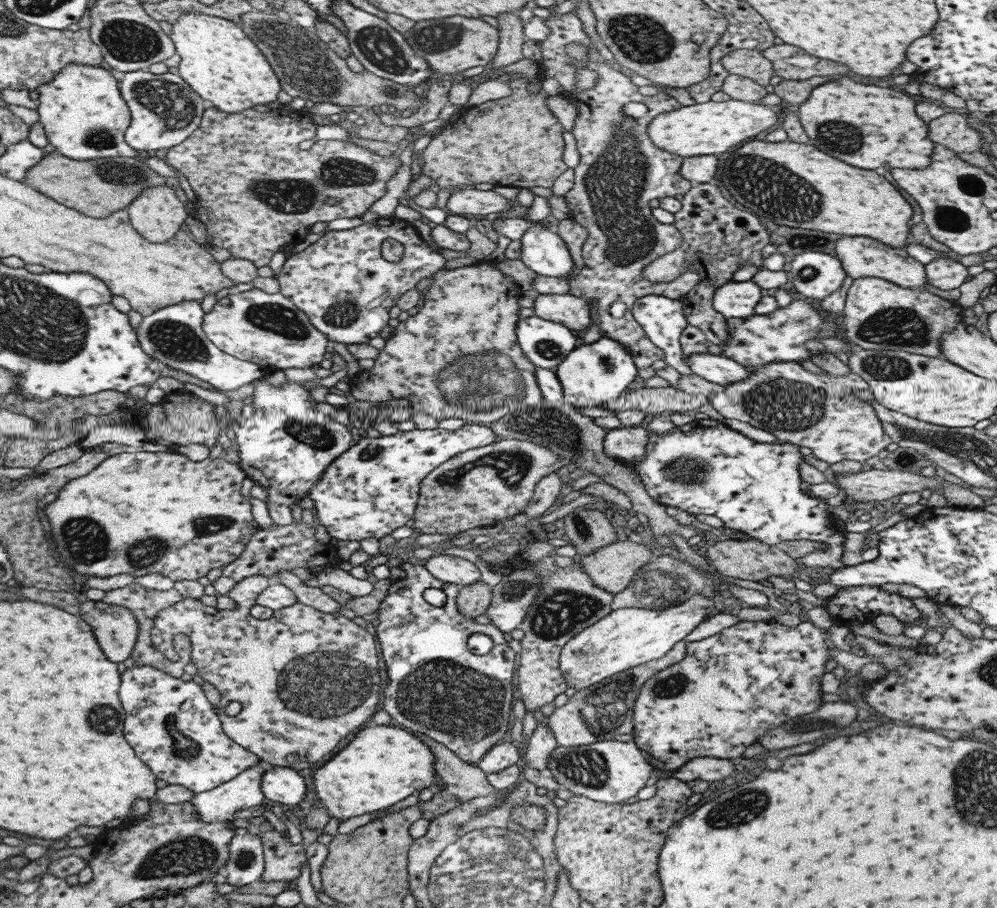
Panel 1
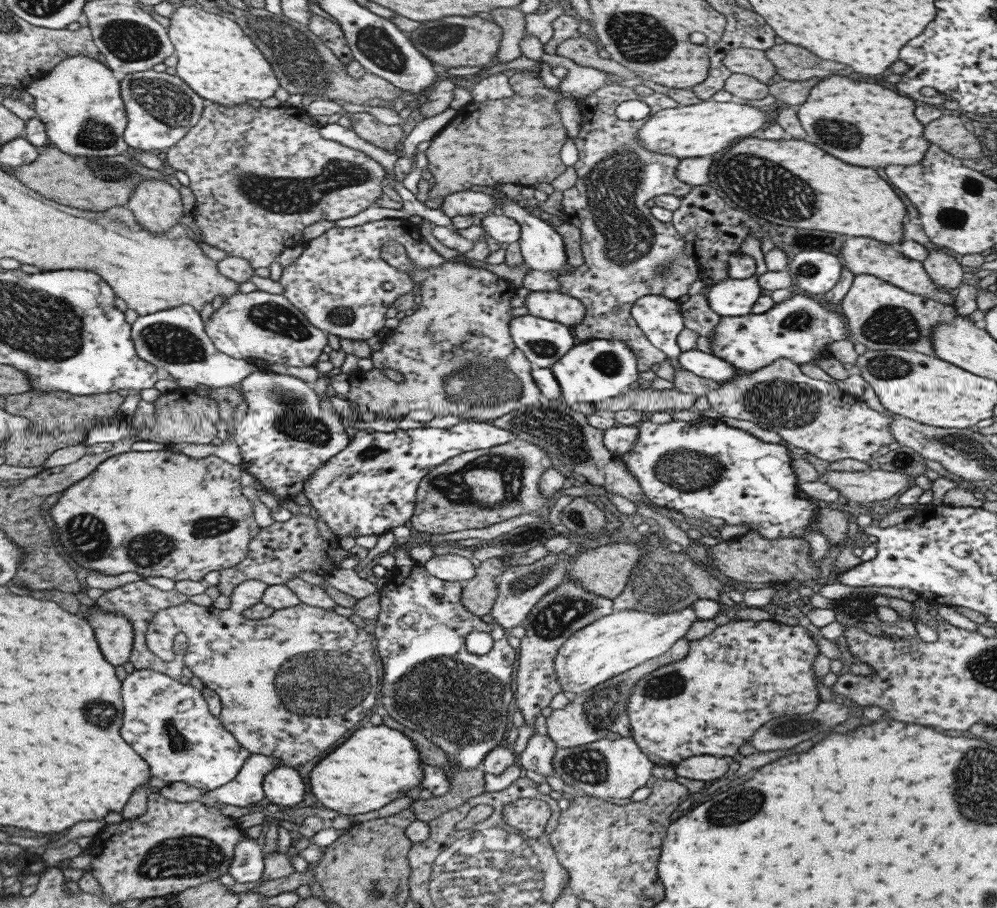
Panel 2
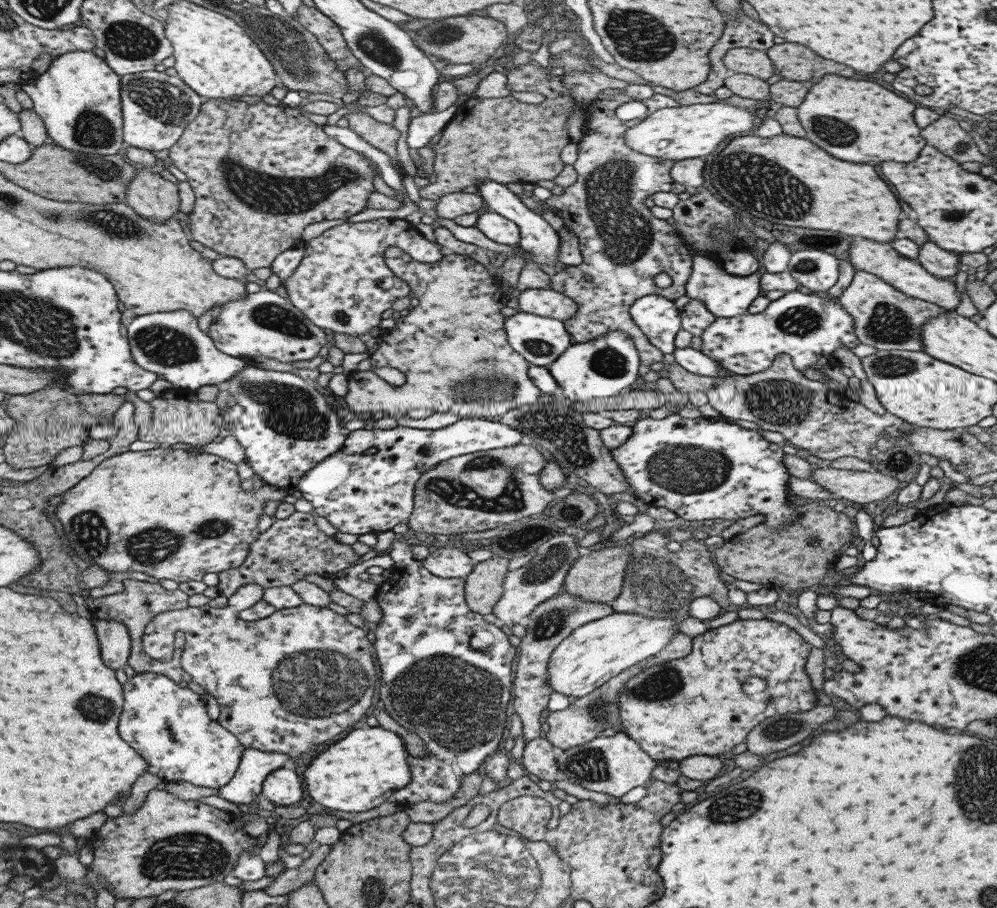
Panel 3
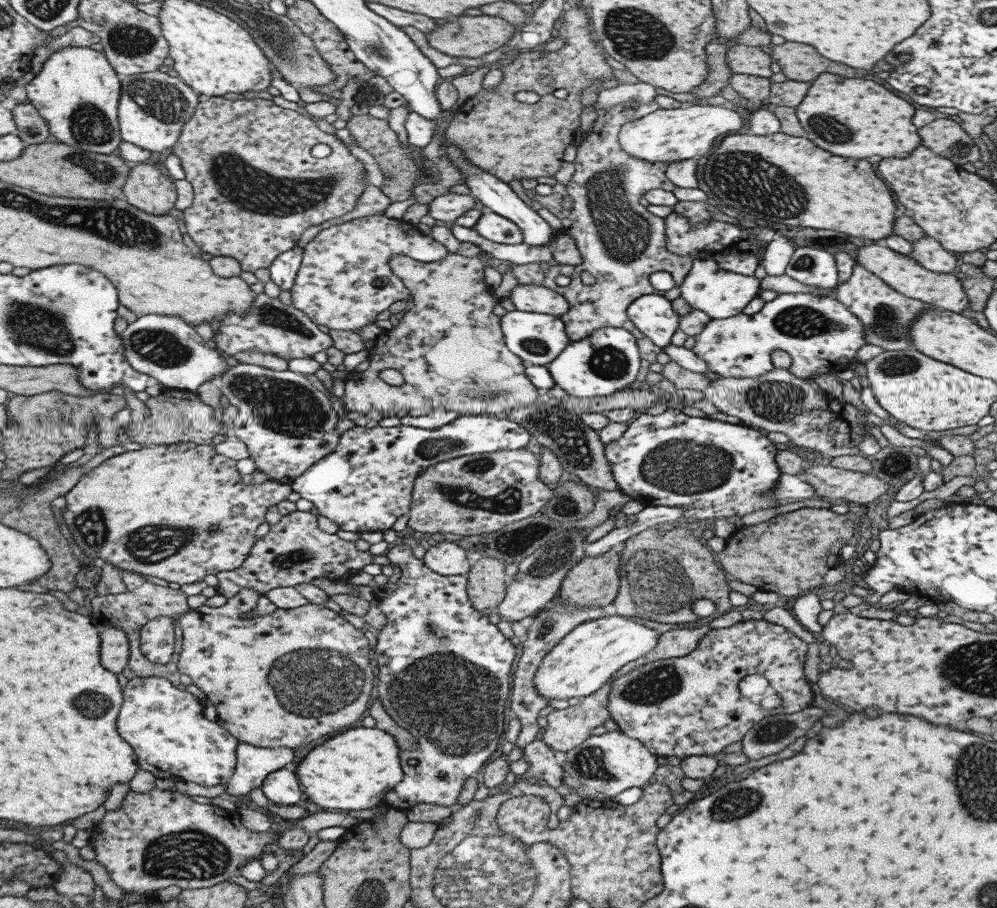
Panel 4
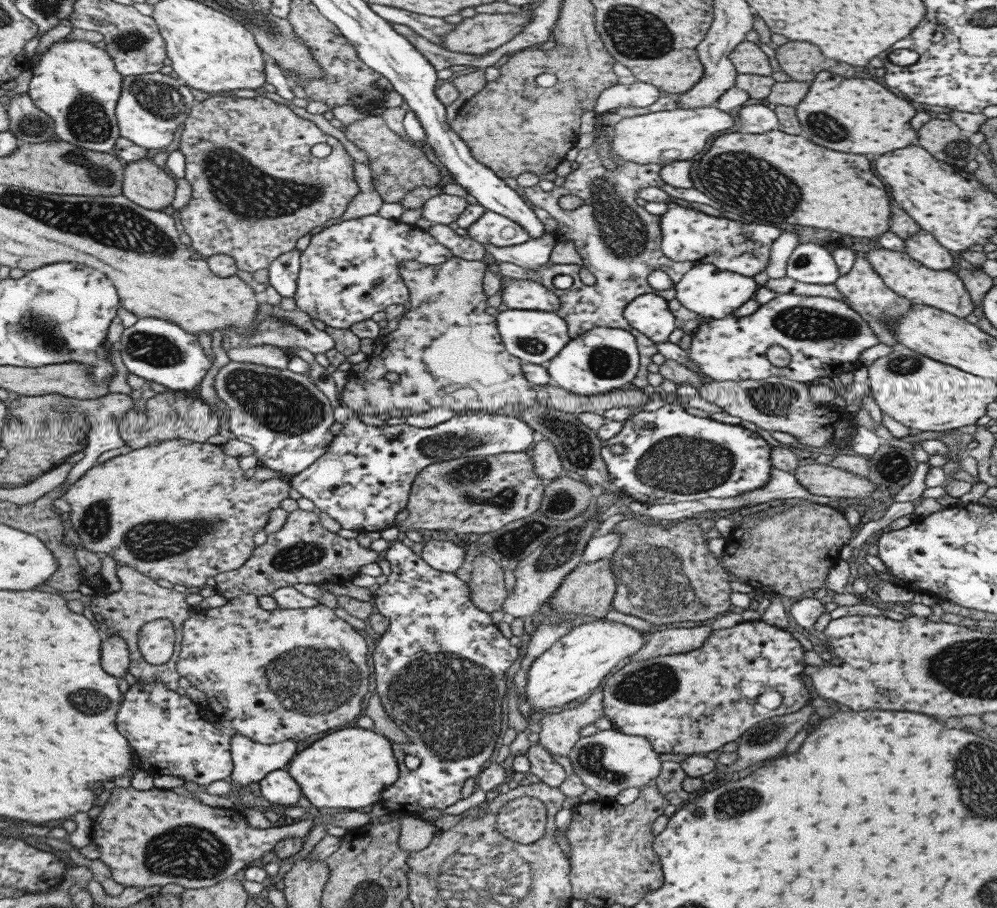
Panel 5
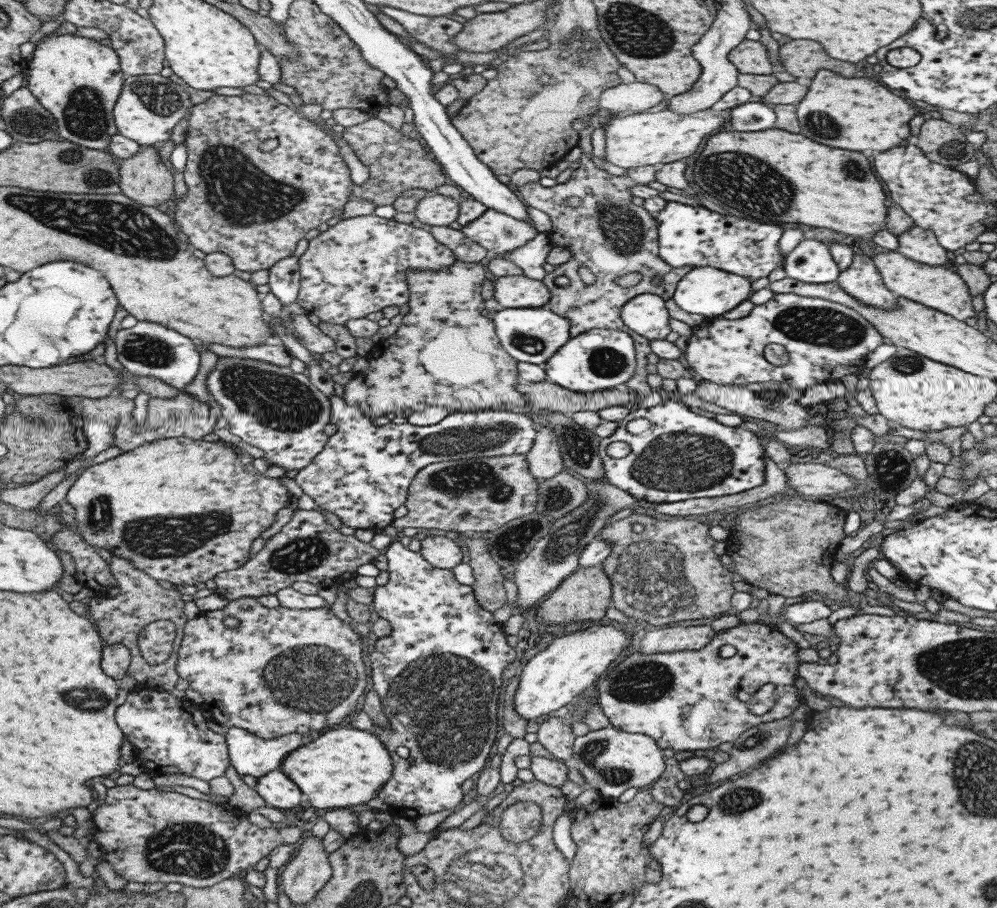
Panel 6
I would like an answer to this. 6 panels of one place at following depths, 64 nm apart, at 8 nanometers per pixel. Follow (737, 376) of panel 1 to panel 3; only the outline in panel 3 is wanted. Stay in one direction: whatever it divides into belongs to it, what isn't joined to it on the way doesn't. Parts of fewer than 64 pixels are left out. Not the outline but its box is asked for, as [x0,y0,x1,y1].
[673,348,727,379]

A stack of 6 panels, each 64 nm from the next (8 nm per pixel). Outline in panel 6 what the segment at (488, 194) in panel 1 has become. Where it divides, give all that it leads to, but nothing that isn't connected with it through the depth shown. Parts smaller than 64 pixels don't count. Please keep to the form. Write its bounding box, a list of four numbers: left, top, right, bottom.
[413,193,458,226]

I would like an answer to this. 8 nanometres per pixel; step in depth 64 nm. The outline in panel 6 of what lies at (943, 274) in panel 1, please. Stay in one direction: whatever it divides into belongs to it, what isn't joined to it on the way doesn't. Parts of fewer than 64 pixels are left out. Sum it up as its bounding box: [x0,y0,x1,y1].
[894,226,949,266]

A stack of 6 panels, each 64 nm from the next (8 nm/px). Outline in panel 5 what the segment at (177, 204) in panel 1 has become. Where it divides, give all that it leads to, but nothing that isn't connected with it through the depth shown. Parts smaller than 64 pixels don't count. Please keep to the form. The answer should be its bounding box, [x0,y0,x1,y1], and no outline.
[120,155,174,211]

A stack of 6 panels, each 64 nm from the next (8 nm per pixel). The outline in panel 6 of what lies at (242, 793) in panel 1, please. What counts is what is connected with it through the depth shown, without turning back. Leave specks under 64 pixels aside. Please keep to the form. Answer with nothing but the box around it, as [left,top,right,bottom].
[224,726,301,779]

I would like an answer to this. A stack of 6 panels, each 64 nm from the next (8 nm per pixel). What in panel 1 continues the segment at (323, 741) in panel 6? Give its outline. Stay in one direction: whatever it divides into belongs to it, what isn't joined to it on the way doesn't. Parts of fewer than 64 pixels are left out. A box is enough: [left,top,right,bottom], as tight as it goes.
[313,724,443,822]

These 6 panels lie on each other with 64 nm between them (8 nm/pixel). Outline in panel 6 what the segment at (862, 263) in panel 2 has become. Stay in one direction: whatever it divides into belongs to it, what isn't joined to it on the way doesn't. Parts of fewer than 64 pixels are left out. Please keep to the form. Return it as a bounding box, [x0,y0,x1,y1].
[872,251,973,321]

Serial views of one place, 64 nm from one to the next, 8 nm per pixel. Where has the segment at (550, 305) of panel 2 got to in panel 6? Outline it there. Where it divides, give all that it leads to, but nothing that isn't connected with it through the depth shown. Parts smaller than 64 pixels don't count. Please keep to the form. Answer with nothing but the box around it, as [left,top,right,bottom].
[492,276,549,308]

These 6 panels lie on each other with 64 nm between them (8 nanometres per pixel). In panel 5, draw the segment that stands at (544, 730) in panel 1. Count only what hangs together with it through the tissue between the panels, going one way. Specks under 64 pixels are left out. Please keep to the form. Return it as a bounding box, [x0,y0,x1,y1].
[525,742,567,787]

